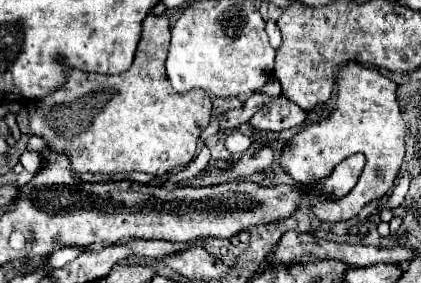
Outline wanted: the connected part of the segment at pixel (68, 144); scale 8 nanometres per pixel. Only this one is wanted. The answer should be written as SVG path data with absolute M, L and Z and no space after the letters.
M154 16L142 22L142 36L136 48L136 58L130 70L114 76L104 74L84 74L74 70L68 74L68 82L62 90L48 94L38 102L38 108L30 112L30 132L44 136L52 150L60 150L70 156L70 164L78 174L128 174L128 172L148 172L154 176L164 176L176 168L184 168L196 156L196 142L202 130L210 122L212 102L204 90L192 90L192 94L176 94L166 78L164 62L168 56L170 42L170 22L168 16Z

